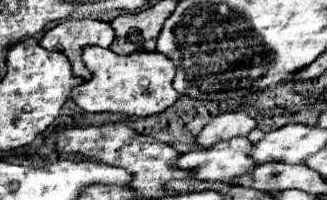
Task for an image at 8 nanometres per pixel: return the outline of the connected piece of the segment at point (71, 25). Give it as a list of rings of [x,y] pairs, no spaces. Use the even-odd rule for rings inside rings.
[[[65,20],[49,30],[39,42],[47,50],[63,52],[73,66],[75,76],[91,80],[89,68],[81,60],[81,52],[85,46],[101,46],[109,48],[115,38],[111,24],[101,20]]]

